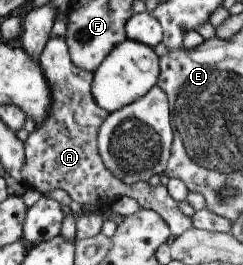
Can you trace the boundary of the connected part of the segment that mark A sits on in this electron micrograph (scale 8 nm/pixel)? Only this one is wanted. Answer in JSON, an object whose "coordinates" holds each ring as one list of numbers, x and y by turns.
{"coordinates":[[49,38,38,56,37,64,40,66,50,90,50,105,45,118,35,126,32,133,29,133,24,141,24,161,20,168,23,184,27,188,39,191,41,195,54,188,61,188,61,190,65,190,70,200,80,205,88,203,96,205,111,204,121,196,130,196,137,201,141,209,153,209,168,224,170,234,173,234,173,236,179,236,190,229,192,227,190,217,186,217,179,211,177,203,169,196,163,185,150,186,145,181,126,185,121,180,116,179,103,164,97,152,96,134,101,121,109,113,97,106,97,103,93,100,90,93,92,73,79,71,77,67,73,66,63,38]]}

